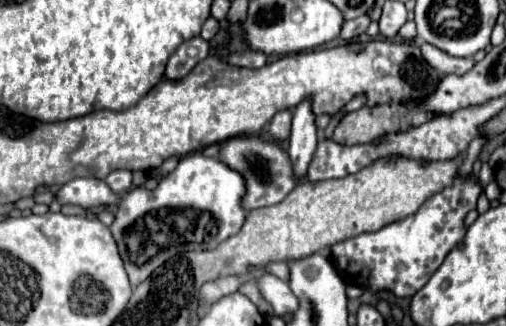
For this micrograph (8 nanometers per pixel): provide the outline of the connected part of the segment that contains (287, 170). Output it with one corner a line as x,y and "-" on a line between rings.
233,137
223,143
219,159
245,177
247,193
243,197
243,207
247,211
283,201
287,193
297,185
289,155
281,149
279,143
267,143
267,141
261,141
259,137

